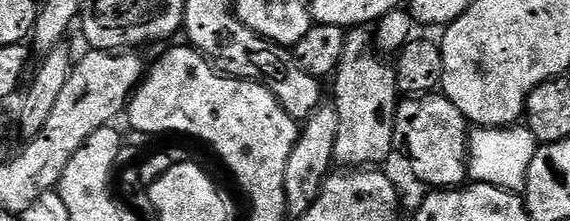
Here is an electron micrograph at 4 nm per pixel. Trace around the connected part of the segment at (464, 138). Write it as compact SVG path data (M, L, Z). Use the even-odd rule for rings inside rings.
M414 94L403 99L394 115L395 137L406 147L414 176L431 189L456 188L468 180L471 125L444 94Z

